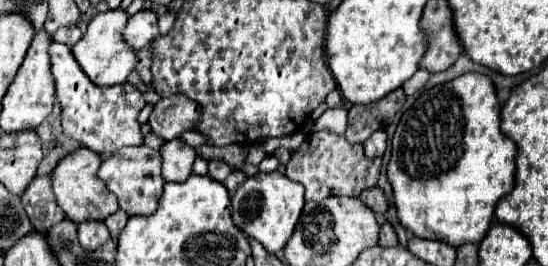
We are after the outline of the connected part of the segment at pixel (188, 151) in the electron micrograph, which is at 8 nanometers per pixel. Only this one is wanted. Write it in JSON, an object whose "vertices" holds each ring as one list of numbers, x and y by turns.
{"vertices":[[182,140,164,142,162,154,162,174,166,182,184,182,192,174,192,162,196,160,196,150]]}

